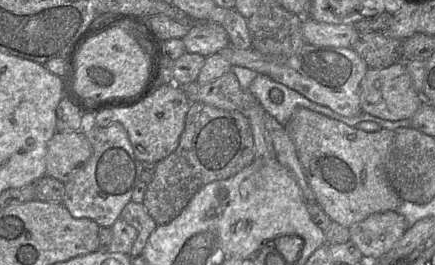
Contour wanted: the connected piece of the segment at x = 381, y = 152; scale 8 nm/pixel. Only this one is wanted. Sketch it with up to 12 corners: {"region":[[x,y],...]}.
{"region":[[307,108],[284,125],[317,203],[349,228],[396,211],[395,131]]}

